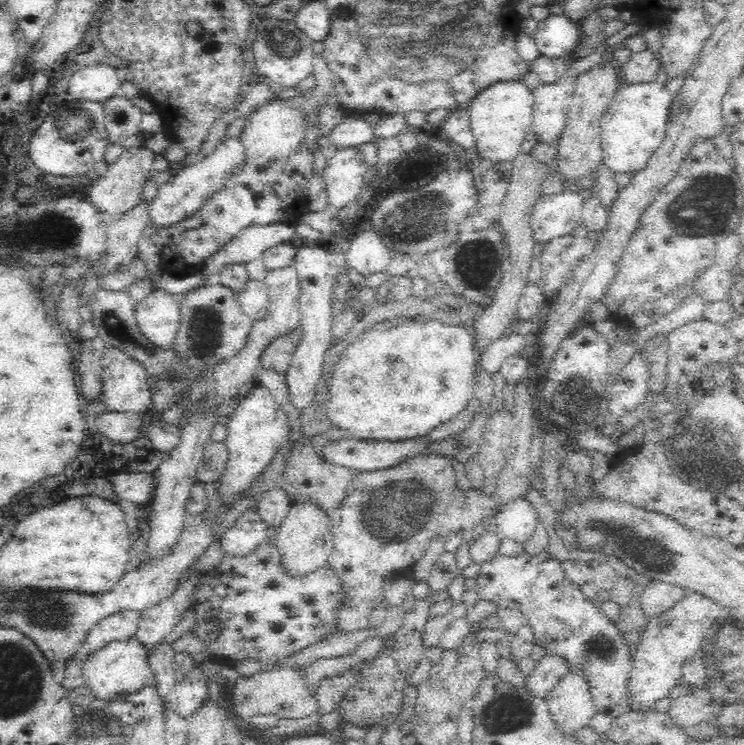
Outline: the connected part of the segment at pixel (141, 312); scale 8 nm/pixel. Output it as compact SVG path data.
M154 288L150 294L146 295L143 300L136 305L138 325L140 325L144 334L152 339L156 345L162 347L162 349L174 345L178 328L180 328L180 324L182 324L182 311L180 311L182 300L183 296L181 295L168 293L166 289Z

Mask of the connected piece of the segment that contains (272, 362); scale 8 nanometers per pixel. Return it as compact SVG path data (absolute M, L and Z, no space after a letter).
M301 325L294 327L282 336L278 336L278 338L274 338L266 346L266 350L262 354L261 366L286 372L290 366L292 355L296 348L298 348L298 344L300 344L300 340L302 340Z

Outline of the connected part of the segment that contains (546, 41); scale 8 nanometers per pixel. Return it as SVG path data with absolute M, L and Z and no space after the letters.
M550 15L546 20L540 21L532 37L539 56L565 59L570 59L574 48L583 38L580 22L566 15Z

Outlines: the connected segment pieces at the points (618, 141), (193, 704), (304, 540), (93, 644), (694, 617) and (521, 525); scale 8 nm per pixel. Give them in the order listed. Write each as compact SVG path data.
M663 77L652 82L630 82L618 90L599 126L604 166L616 172L633 174L646 166L648 158L663 143L671 114L672 94L662 84L666 86Z
M197 666L169 692L165 706L176 713L189 717L209 701L208 682Z
M298 499L291 503L286 518L273 532L284 563L292 573L309 573L328 563L333 552L333 534L328 513L312 499Z
M122 609L102 618L88 631L83 643L85 652L94 652L114 639L127 639L137 634L141 610Z
M687 591L672 608L645 622L642 642L637 644L640 648L638 652L632 652L636 658L630 676L630 697L636 709L647 709L654 705L676 686L676 682L681 682L683 664L694 654L699 654L704 635L720 616L726 614L719 601L698 591Z
M522 495L501 507L494 523L504 538L523 543L532 538L538 519L538 510Z

